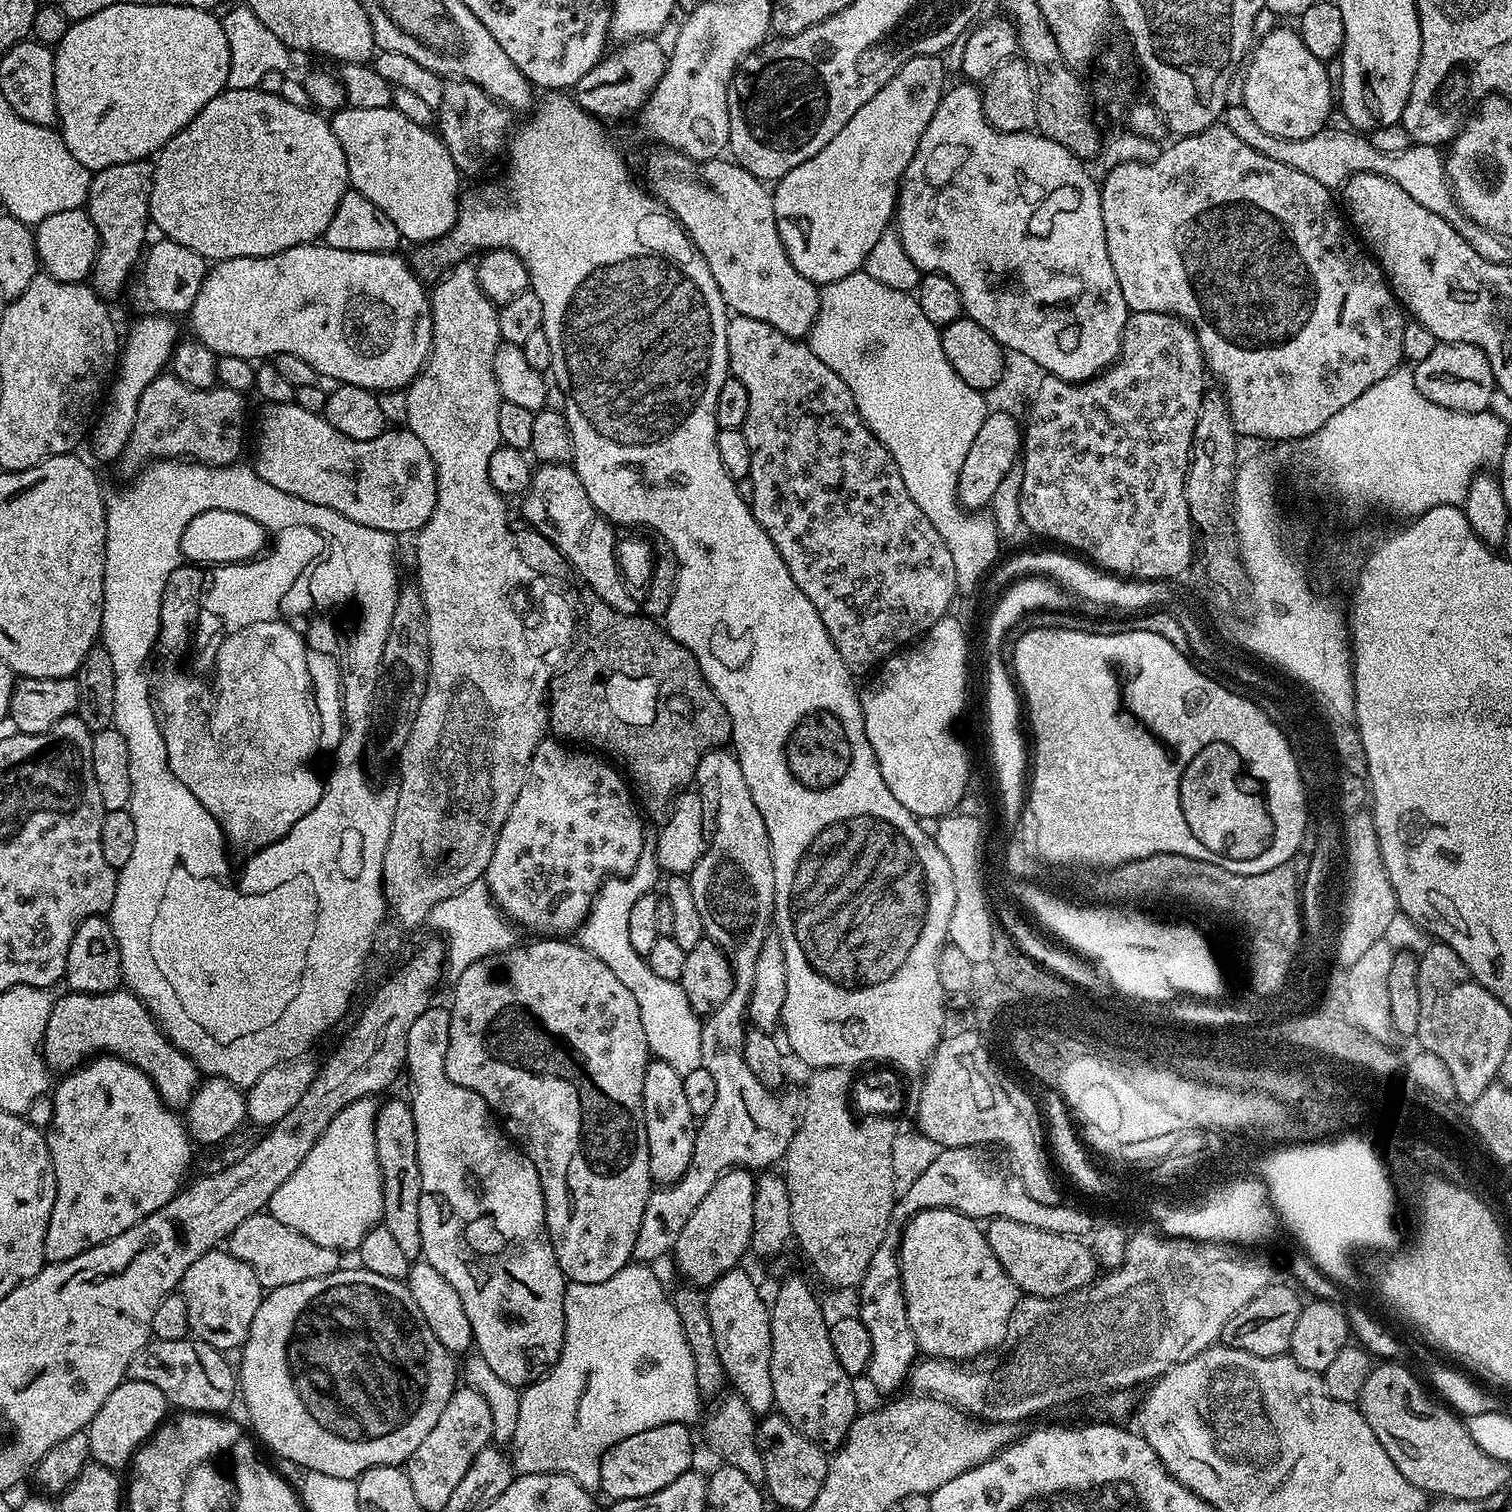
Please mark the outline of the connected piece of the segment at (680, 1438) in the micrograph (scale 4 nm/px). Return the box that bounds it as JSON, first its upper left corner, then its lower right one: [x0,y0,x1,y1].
[600,1422,692,1502]

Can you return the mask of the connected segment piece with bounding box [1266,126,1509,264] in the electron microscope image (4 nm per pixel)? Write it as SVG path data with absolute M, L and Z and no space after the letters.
M1325 126L1318 134L1314 134L1305 140L1273 140L1269 139L1266 151L1269 156L1278 162L1288 164L1294 170L1302 170L1302 174L1310 174L1314 182L1322 182L1329 190L1336 190L1339 184L1344 184L1348 176L1355 172L1373 172L1376 176L1385 176L1389 185L1397 184L1414 198L1414 202L1426 206L1434 214L1438 214L1443 220L1449 220L1470 246L1482 254L1482 258L1492 260L1496 264L1505 263L1509 259L1508 248L1503 239L1487 232L1482 226L1478 226L1473 220L1465 218L1456 201L1452 199L1452 190L1448 186L1448 177L1444 175L1444 156L1439 147L1430 144L1412 144L1401 152L1383 152L1371 144L1367 135L1355 130L1344 128L1332 128Z

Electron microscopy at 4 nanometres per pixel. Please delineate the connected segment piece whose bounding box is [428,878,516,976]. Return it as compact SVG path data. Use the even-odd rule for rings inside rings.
M482 878L432 908L428 922L429 925L432 924L436 929L444 932L446 966L456 976L474 962L508 951L516 942L513 925L495 904L489 893L487 881Z

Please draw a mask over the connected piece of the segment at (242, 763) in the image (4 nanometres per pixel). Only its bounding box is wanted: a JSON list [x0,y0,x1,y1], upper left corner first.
[140,508,348,888]

